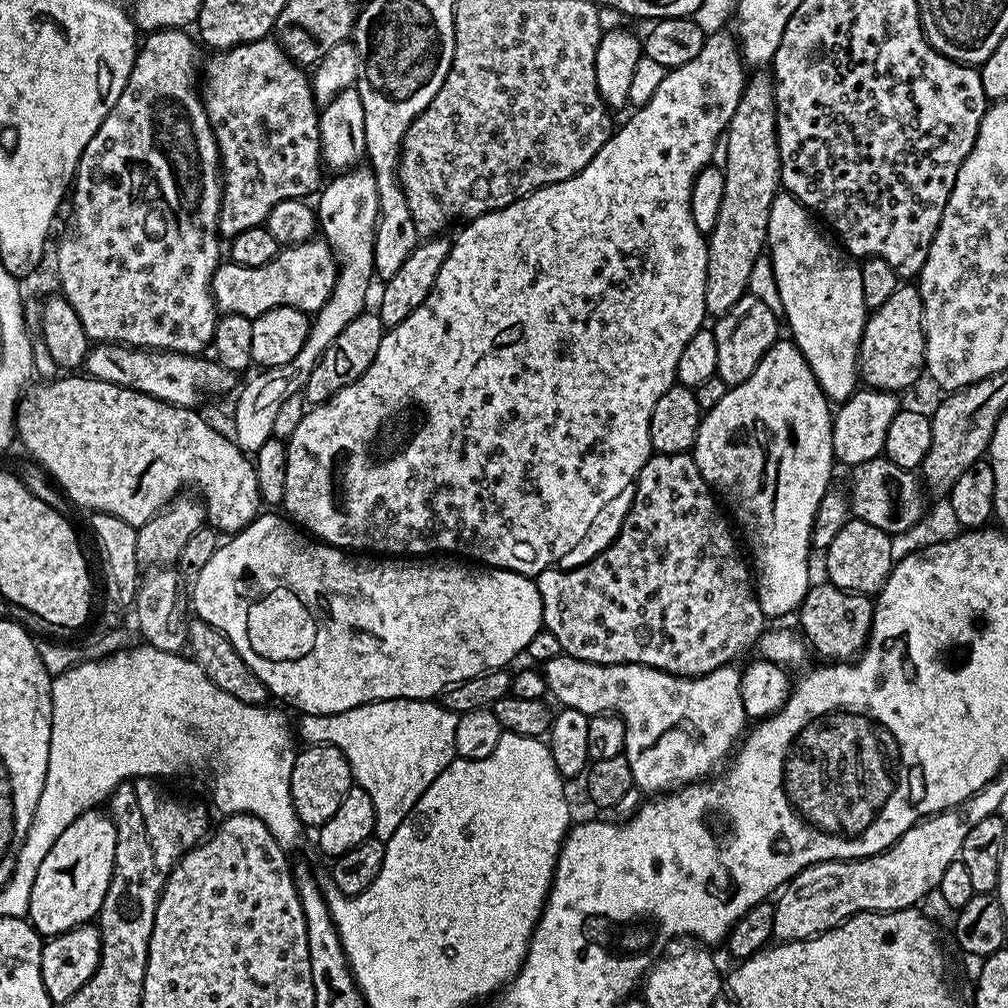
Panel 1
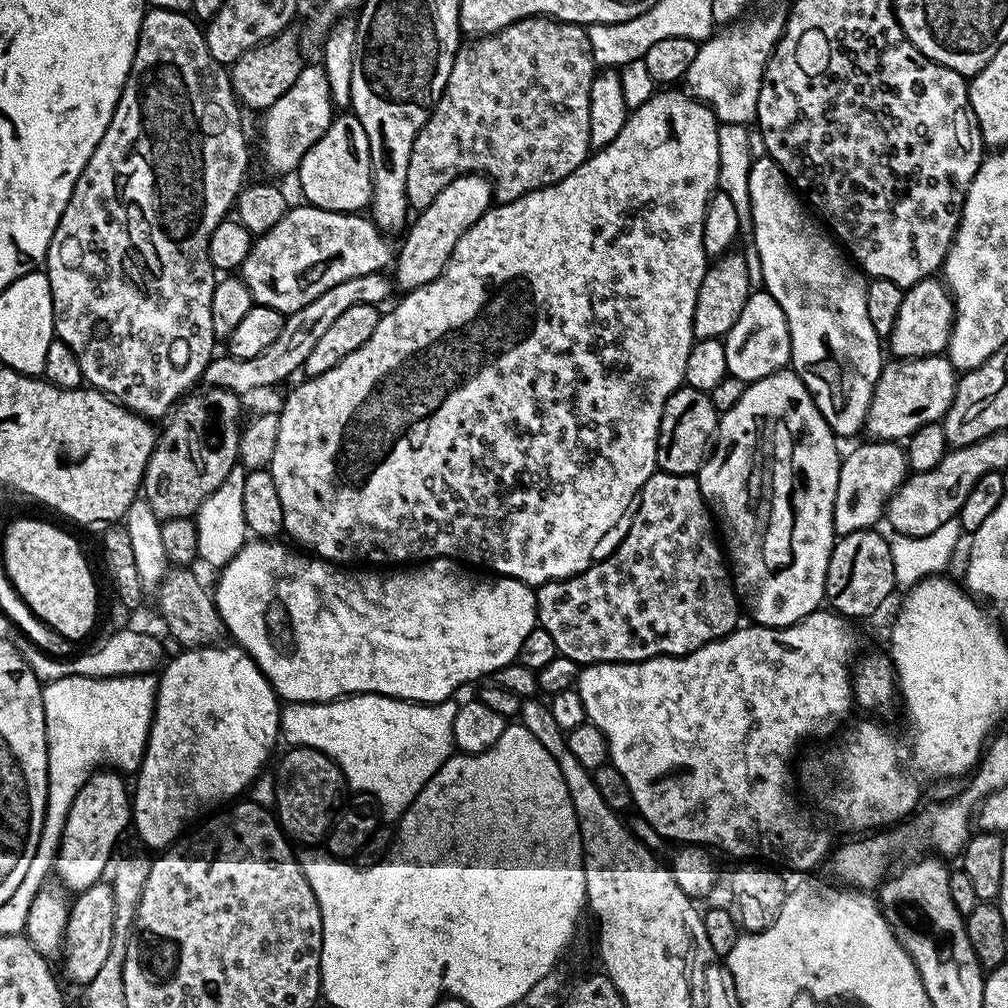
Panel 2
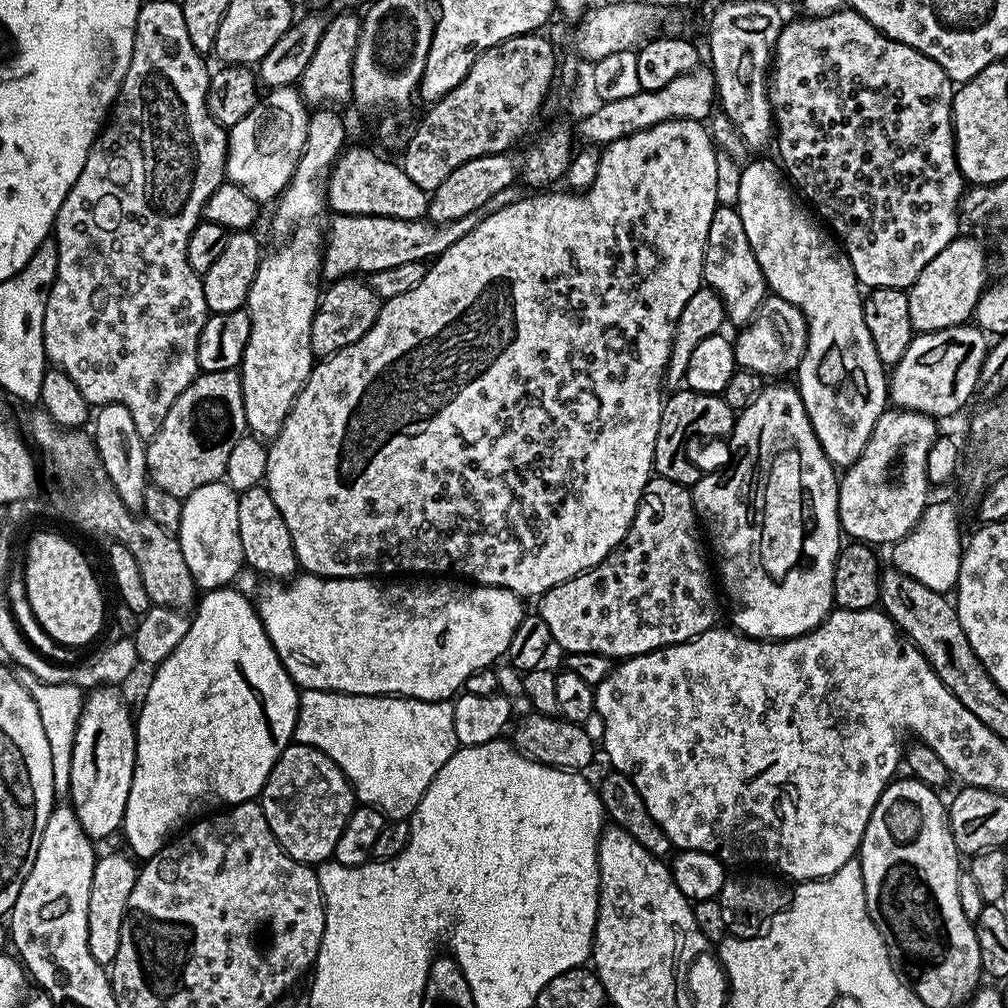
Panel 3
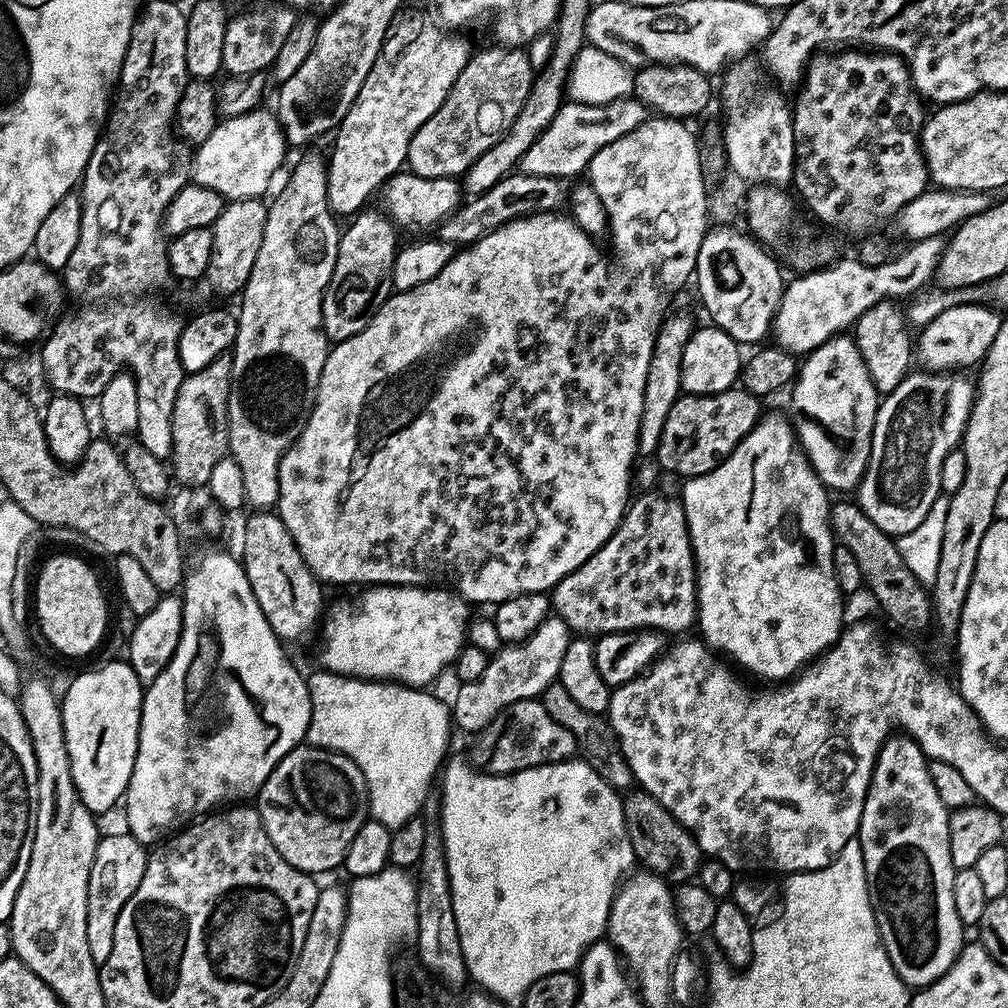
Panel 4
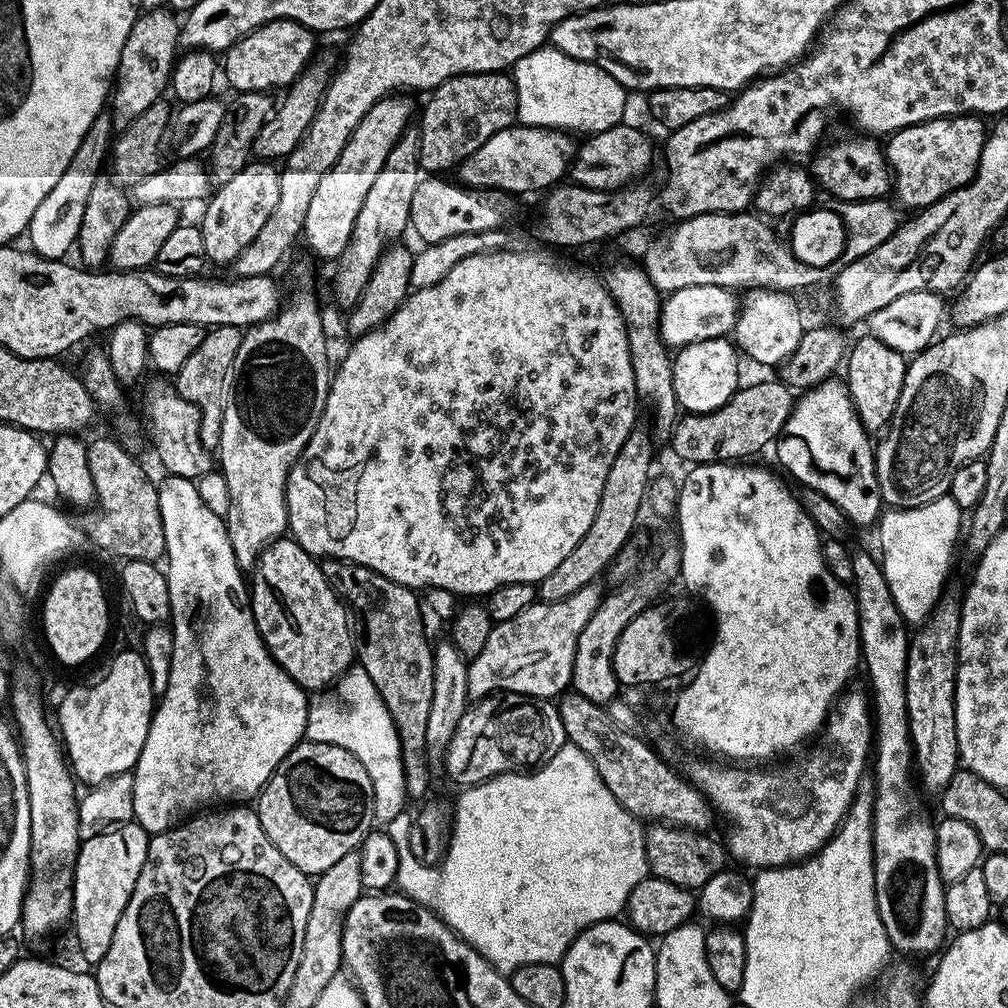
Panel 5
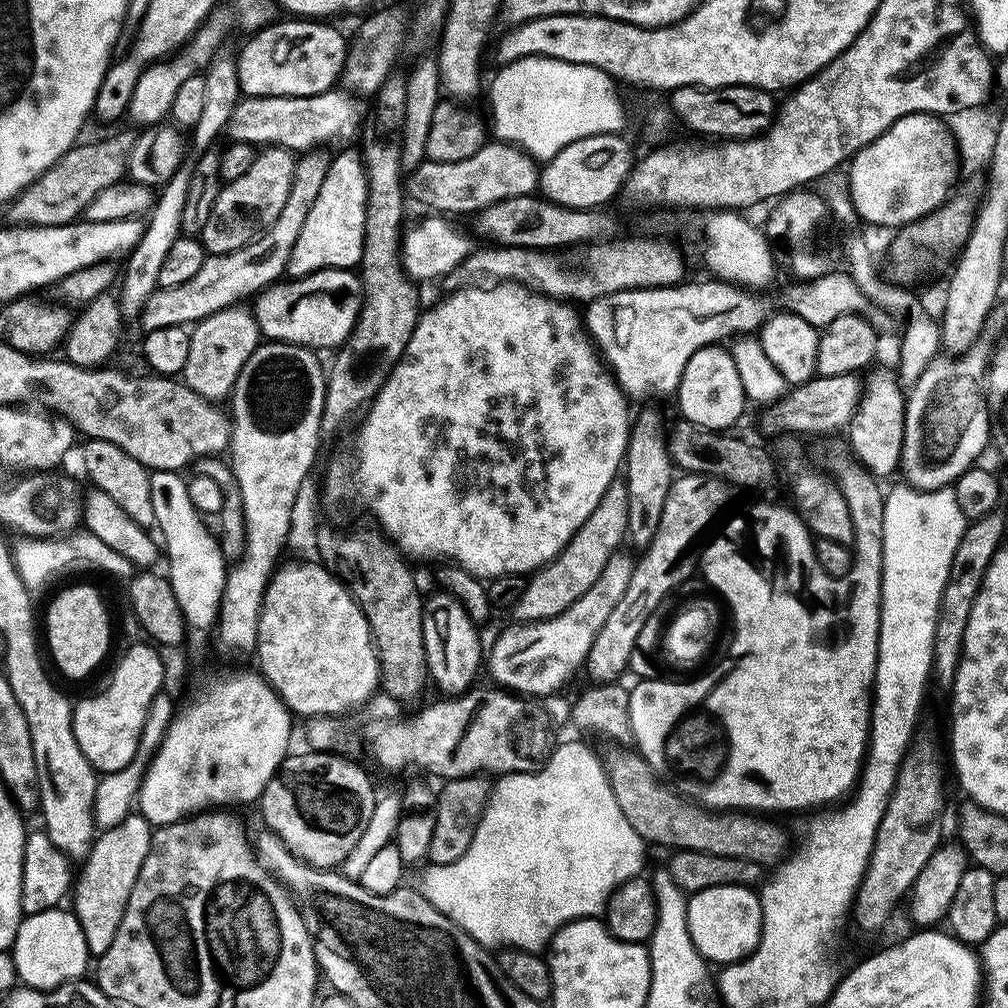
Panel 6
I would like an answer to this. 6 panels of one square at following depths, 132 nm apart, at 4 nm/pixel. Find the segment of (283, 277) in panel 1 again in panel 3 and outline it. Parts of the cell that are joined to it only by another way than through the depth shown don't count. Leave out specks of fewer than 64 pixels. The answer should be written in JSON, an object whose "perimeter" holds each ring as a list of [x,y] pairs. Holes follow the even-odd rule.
{"perimeter":[[[336,214],[331,217],[332,225],[326,228],[326,243],[322,253],[322,276],[325,281],[342,280],[356,273],[371,274],[378,270],[390,270],[390,266],[402,266],[405,262],[431,262],[440,256],[458,238],[466,238],[470,230],[478,223],[476,216],[466,216],[450,221],[448,224],[436,224],[429,218],[423,220],[399,220],[389,216],[345,216]]]}

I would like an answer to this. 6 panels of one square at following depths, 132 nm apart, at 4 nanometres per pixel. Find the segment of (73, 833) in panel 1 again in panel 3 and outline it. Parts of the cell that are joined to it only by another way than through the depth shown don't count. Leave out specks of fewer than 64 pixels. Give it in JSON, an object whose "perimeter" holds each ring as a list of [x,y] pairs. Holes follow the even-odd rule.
{"perimeter":[[[101,686],[87,693],[72,747],[67,790],[67,795],[72,796],[70,807],[76,811],[84,833],[96,842],[111,832],[121,831],[136,765],[134,716],[128,713],[128,704],[119,691],[121,689],[116,686]]]}

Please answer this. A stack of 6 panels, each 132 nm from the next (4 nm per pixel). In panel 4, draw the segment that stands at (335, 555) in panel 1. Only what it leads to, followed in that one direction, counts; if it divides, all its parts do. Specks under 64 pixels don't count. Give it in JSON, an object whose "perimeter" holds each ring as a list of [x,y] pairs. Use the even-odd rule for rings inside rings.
{"perimeter":[[[381,584],[368,586],[356,601],[329,603],[322,616],[318,636],[324,639],[319,667],[339,676],[356,676],[360,680],[382,680],[406,684],[410,688],[427,689],[444,672],[444,667],[456,662],[466,644],[466,629],[470,623],[469,601],[443,586],[413,586]]]}

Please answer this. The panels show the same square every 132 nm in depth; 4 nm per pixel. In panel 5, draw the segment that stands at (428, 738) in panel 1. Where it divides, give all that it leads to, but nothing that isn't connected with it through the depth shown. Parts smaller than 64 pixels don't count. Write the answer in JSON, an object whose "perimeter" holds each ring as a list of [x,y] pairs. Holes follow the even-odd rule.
{"perimeter":[[[353,666],[327,690],[311,697],[306,718],[305,737],[314,742],[342,746],[370,774],[374,786],[374,817],[387,822],[405,811],[408,791],[404,785],[404,759],[400,753],[398,730],[390,718],[390,710],[382,702],[382,694],[370,682],[370,674],[359,666]]]}

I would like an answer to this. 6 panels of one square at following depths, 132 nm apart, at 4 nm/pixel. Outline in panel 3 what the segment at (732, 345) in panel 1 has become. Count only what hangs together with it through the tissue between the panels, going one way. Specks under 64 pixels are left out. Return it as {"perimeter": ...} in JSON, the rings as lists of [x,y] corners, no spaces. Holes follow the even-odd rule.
{"perimeter":[[[775,294],[762,301],[756,316],[739,332],[740,337],[734,340],[737,369],[745,368],[765,378],[784,378],[787,372],[795,373],[808,349],[808,323],[804,315],[793,304]]]}

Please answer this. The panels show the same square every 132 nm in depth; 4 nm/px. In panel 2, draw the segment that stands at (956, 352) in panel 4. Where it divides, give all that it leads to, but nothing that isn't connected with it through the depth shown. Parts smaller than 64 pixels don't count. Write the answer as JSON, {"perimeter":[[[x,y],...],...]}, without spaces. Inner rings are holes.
{"perimeter":[[[944,354],[891,362],[881,367],[864,428],[872,440],[904,442],[922,426],[943,421],[954,402],[958,370]]]}

